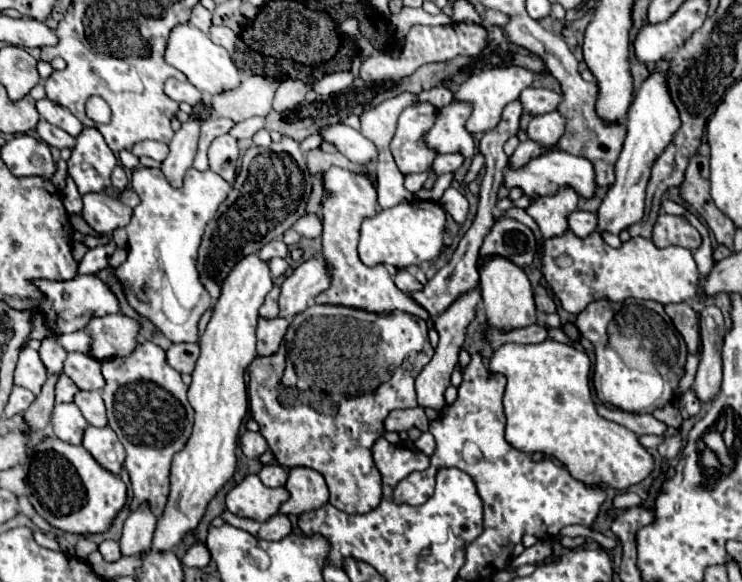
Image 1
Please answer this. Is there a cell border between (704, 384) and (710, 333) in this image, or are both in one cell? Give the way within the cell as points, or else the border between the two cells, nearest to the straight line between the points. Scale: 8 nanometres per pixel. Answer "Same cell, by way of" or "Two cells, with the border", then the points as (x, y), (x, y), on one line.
Same cell, by way of (703, 383)

